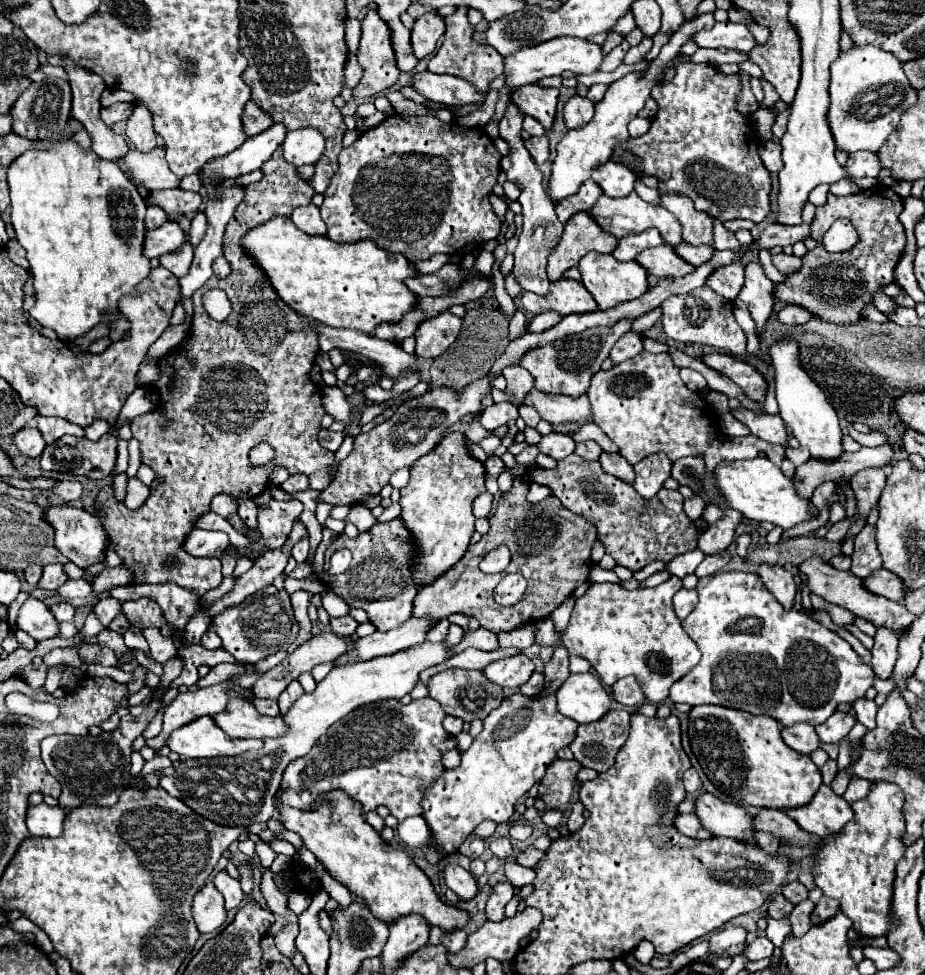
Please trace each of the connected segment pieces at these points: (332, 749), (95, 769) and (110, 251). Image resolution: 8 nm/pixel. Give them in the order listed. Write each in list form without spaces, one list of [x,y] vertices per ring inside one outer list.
[[[431,697],[411,701],[409,705],[403,705],[395,699],[387,699],[385,703],[369,703],[369,707],[359,707],[353,715],[347,715],[341,723],[335,723],[321,739],[317,739],[317,743],[307,755],[287,765],[287,769],[283,771],[281,787],[277,791],[277,807],[289,805],[309,811],[315,807],[319,797],[331,791],[345,791],[353,801],[361,803],[363,813],[369,813],[375,807],[385,805],[391,811],[391,815],[399,821],[405,821],[413,815],[421,815],[421,801],[425,797],[425,791],[445,771],[441,763],[441,753],[457,745],[455,737],[445,733],[441,725],[443,717],[445,711]]]
[[[151,701],[149,711],[141,717],[125,715],[121,717],[115,731],[103,733],[103,737],[77,737],[77,735],[51,735],[41,743],[41,757],[47,771],[59,779],[61,795],[59,805],[63,809],[75,809],[81,805],[101,805],[111,807],[117,803],[119,795],[131,783],[131,753],[133,741],[145,731],[149,721],[155,717],[159,701]]]
[[[73,139],[51,149],[25,151],[11,163],[7,181],[13,207],[11,223],[19,245],[27,251],[35,287],[35,307],[29,315],[43,327],[53,329],[61,341],[75,341],[99,323],[111,325],[123,319],[119,299],[123,295],[139,297],[137,285],[151,273],[151,259],[143,253],[147,205],[137,187],[111,161],[81,149]]]

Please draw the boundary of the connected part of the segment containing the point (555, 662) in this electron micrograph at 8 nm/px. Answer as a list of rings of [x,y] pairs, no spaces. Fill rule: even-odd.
[[[565,647],[557,649],[551,657],[551,661],[545,665],[545,687],[539,695],[557,691],[557,687],[569,677],[569,653],[565,653]]]

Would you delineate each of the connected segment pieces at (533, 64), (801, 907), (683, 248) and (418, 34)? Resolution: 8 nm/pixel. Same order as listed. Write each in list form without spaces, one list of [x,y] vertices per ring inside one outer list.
[[[559,37],[551,39],[549,43],[539,43],[537,47],[525,47],[511,57],[505,59],[505,73],[507,73],[506,85],[499,89],[499,100],[496,104],[492,121],[499,121],[503,118],[507,101],[509,101],[509,87],[521,87],[527,83],[535,83],[543,77],[551,75],[561,75],[563,71],[573,71],[573,73],[597,73],[601,67],[601,61],[605,59],[603,47],[597,43],[591,43],[587,39],[577,39],[577,37]]]
[[[805,899],[805,903],[795,905],[795,909],[791,911],[789,921],[791,921],[791,927],[793,927],[793,935],[795,937],[801,937],[801,935],[805,935],[809,931],[813,909],[815,909],[815,903],[809,901],[809,899]]]
[[[683,243],[683,245],[677,245],[675,251],[677,251],[677,255],[681,255],[687,263],[693,263],[695,267],[699,267],[699,265],[711,261],[711,257],[713,257],[713,253],[715,253],[715,247],[713,247],[713,245],[697,245],[697,247],[693,247],[693,245]]]
[[[425,13],[415,21],[411,31],[411,45],[417,59],[435,51],[439,37],[445,33],[445,17],[439,13]]]

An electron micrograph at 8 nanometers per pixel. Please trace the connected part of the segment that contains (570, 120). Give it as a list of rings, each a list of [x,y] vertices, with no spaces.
[[[571,97],[567,103],[565,103],[565,123],[569,129],[575,129],[575,127],[581,127],[585,123],[589,123],[593,119],[593,113],[595,113],[595,103],[587,97]]]

